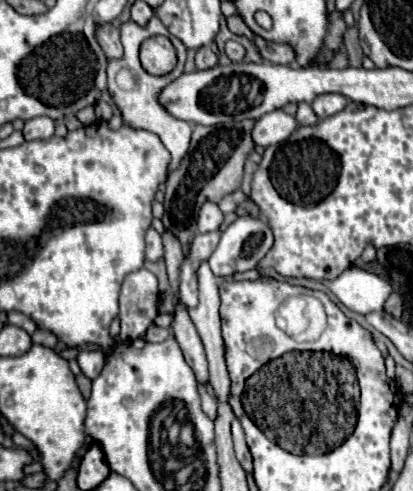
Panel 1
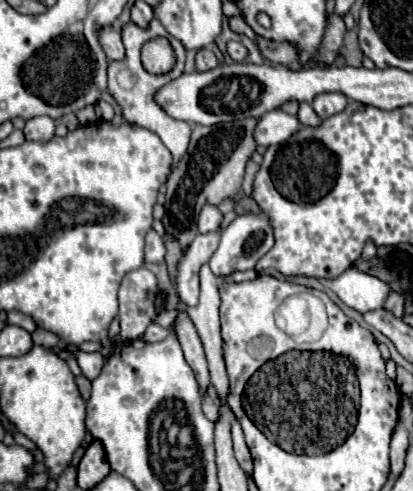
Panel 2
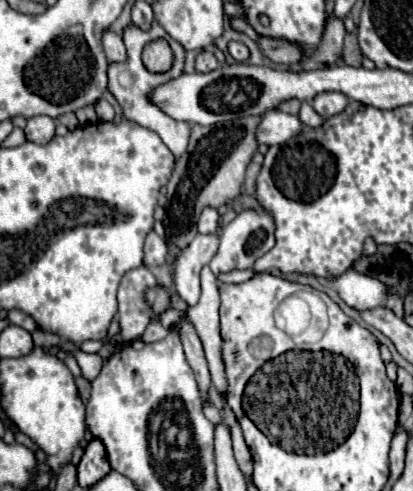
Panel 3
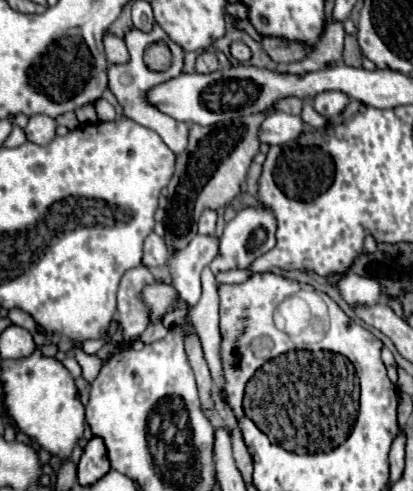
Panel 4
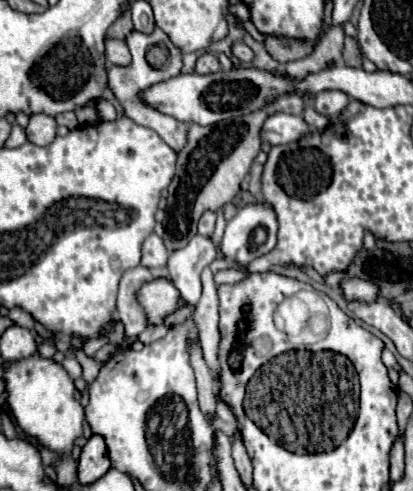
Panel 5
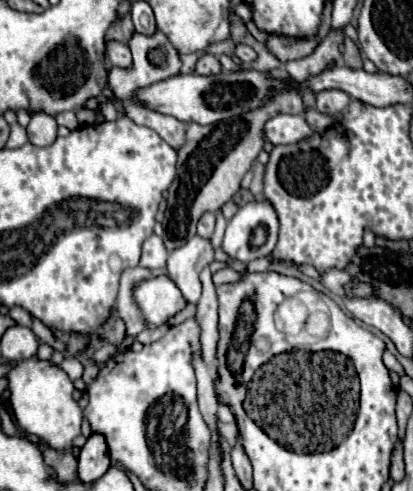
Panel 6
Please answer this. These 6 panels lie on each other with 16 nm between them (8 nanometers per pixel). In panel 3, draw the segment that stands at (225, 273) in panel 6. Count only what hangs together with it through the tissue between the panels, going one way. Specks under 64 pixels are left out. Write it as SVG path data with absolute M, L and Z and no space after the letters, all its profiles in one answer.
M244 270L244 272L226 272L224 276L216 276L220 282L246 282L248 278L252 278L254 272L252 270Z

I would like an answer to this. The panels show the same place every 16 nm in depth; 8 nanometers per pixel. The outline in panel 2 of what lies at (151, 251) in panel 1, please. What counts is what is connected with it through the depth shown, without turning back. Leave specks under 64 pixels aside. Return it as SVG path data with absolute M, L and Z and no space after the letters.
M150 230L148 236L146 236L144 260L146 260L148 264L162 264L162 262L164 262L164 256L166 256L164 240L162 240L154 230Z

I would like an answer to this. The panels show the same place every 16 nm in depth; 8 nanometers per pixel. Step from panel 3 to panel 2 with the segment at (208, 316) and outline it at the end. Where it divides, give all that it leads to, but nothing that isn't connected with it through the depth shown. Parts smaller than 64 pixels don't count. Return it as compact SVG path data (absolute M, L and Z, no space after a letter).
M204 264L200 270L200 302L194 308L188 308L188 318L198 330L198 336L204 344L212 386L220 394L222 402L226 402L228 394L228 376L222 358L222 336L220 336L220 296L218 296L218 278L212 274L210 266Z

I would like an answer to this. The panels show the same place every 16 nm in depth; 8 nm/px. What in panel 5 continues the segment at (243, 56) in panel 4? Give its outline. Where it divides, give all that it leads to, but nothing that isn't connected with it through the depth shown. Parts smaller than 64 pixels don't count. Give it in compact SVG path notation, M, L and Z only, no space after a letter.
M234 44L234 56L240 60L240 62L252 62L254 60L254 52L252 48L248 48L246 44Z

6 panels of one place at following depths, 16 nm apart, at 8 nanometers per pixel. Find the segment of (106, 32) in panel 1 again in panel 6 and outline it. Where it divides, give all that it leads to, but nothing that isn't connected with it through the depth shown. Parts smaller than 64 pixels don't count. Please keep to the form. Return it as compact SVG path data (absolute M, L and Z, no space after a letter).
M110 42L110 44L108 44L106 58L108 58L110 64L116 66L116 68L132 68L130 48L124 46L124 44L120 44L120 42Z

